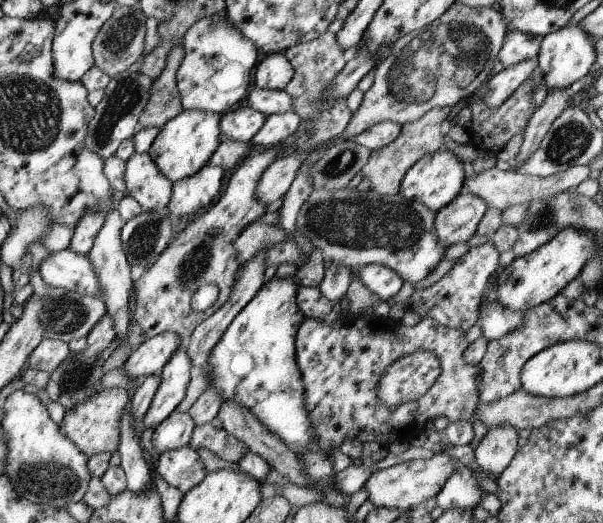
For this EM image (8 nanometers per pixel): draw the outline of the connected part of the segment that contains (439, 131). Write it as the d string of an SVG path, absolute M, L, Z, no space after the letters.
M450 107L430 108L421 118L400 125L399 134L389 144L370 151L367 162L360 170L362 178L365 177L370 182L369 189L383 196L397 194L401 179L408 168L422 156L443 148L445 118L449 112L451 112Z

